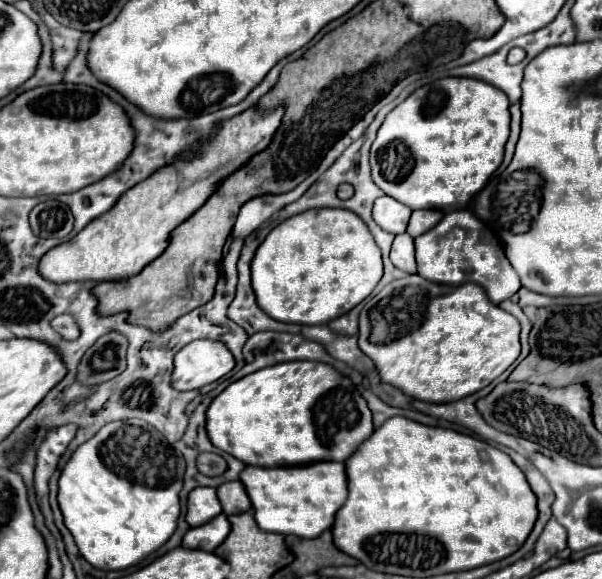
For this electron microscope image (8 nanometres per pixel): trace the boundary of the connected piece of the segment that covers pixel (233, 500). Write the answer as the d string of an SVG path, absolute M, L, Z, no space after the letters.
M239 480L225 482L223 486L217 488L217 494L219 494L219 502L223 506L223 514L227 514L227 516L241 514L241 512L247 512L251 508L251 502L245 494L245 488Z

